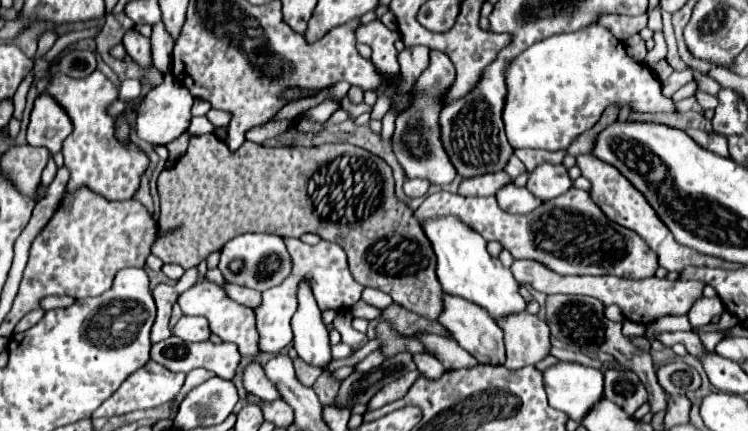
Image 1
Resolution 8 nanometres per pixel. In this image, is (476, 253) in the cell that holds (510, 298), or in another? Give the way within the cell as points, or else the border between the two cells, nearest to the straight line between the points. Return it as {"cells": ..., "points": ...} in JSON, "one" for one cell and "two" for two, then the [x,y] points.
{"cells":"one","points":[[496,275]]}

